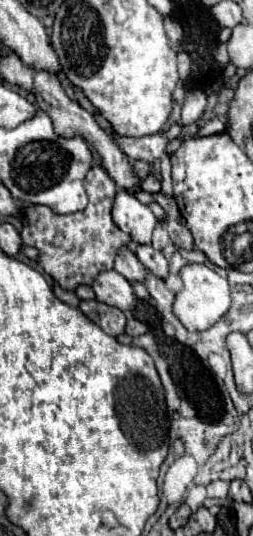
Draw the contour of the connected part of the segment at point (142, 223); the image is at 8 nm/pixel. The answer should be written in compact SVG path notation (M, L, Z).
M117 191L113 201L115 225L129 233L135 243L151 243L151 233L157 227L157 217L147 205L127 191Z

